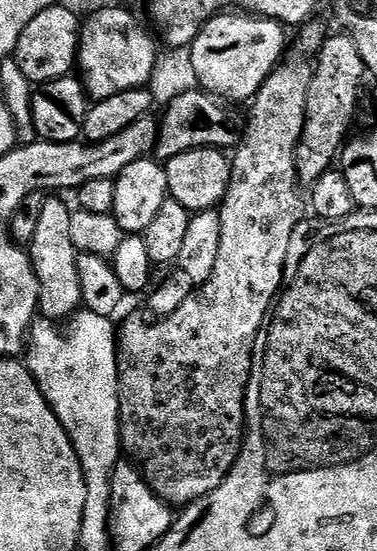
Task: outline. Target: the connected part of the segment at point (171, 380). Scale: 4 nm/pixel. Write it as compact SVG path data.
M313 18L306 24L301 24L296 36L296 56L289 55L283 62L277 64L271 74L262 82L258 94L251 101L252 109L248 112L248 124L242 128L242 143L235 149L231 157L232 181L226 190L224 200L218 209L220 221L222 222L222 246L218 246L218 262L214 262L214 274L206 283L199 285L195 290L189 291L188 297L174 310L174 314L157 319L156 324L147 324L140 316L132 316L118 328L116 337L116 365L118 366L118 378L120 379L120 446L125 457L131 459L132 463L140 469L144 480L154 490L158 498L162 498L169 506L187 506L193 504L198 498L210 494L230 474L234 462L240 453L240 447L244 445L244 433L246 421L244 418L244 395L248 392L248 379L252 373L252 351L256 345L256 336L264 327L270 316L270 309L275 305L286 280L284 267L288 264L288 251L292 248L292 235L300 224L300 219L306 212L306 204L300 201L301 189L295 170L295 150L299 144L300 136L303 134L304 115L306 114L307 90L313 74L313 65L307 64L317 55L324 44L324 40L330 35L329 29L324 29L320 18Z

